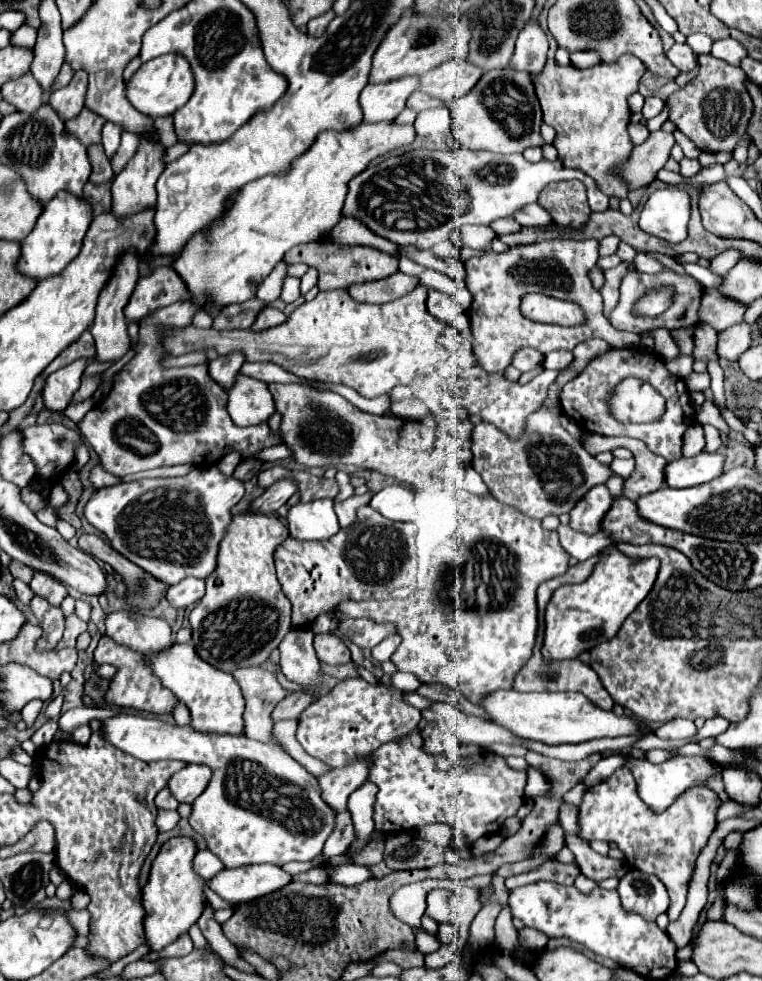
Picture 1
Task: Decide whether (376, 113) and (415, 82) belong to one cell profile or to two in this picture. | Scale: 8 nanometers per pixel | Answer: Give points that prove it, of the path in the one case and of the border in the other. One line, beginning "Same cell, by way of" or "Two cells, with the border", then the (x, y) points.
Same cell, by way of (376, 111)

